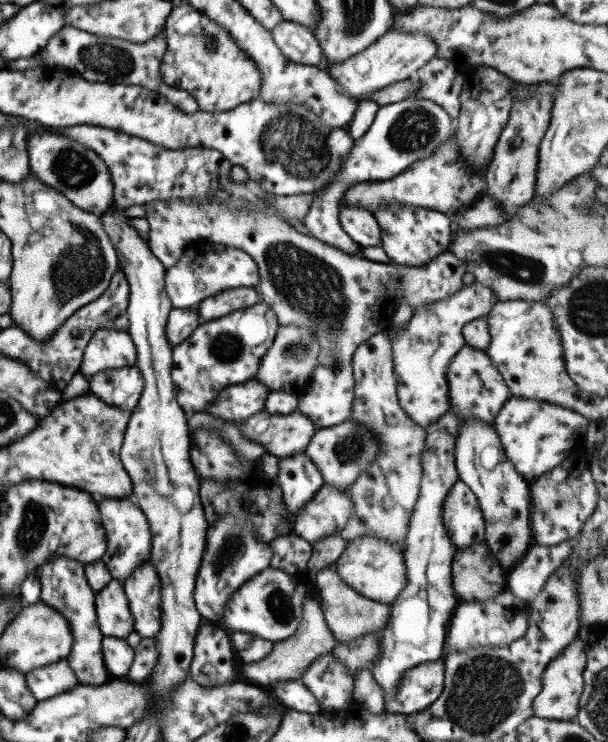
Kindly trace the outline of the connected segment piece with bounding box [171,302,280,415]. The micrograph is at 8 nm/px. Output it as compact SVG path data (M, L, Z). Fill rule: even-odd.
M260 302L197 326L186 340L173 347L171 376L180 406L189 415L204 412L220 391L255 378L260 359L274 342L279 325L274 310Z

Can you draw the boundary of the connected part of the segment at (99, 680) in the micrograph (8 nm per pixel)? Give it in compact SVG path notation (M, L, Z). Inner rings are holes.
M52 555L39 568L41 586L41 602L50 605L62 613L72 627L73 644L66 658L68 665L78 677L79 684L100 686L106 684L113 677L109 674L103 658L101 642L104 635L98 628L95 609L96 593L88 584L85 576L85 566L80 562L67 558L66 555Z

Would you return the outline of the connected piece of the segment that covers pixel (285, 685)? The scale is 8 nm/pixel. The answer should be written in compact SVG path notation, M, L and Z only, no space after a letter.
M280 680L275 683L276 698L288 710L317 715L322 710L319 700L315 698L302 680Z

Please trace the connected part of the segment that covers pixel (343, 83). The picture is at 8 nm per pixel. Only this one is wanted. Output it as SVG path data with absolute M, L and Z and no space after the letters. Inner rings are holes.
M390 28L361 53L340 63L331 63L330 69L326 72L344 94L352 96L359 102L364 101L364 96L368 96L370 92L378 92L386 86L414 78L417 70L436 56L436 51L438 51L438 44L428 34Z

